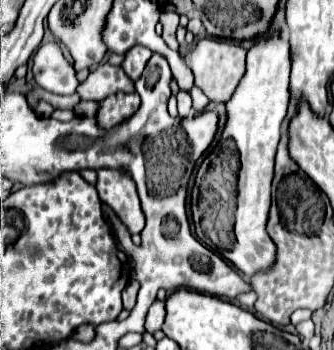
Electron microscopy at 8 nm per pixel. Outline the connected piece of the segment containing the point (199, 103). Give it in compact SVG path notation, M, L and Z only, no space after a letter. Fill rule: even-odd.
M197 88L191 90L191 96L193 96L193 108L195 108L195 112L197 112L197 114L199 114L199 112L205 112L205 108L207 108L207 104L209 104L207 96L205 96L201 90L197 90Z

